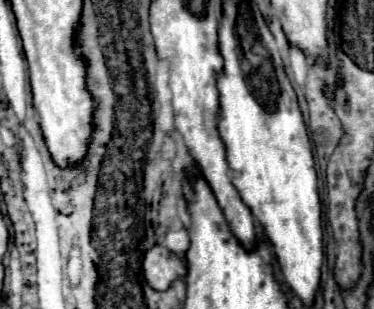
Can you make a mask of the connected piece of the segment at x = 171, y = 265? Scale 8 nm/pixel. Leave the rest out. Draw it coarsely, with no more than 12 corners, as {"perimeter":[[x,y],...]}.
{"perimeter":[[164,246],[144,254],[142,270],[154,290],[186,276],[186,264]]}

